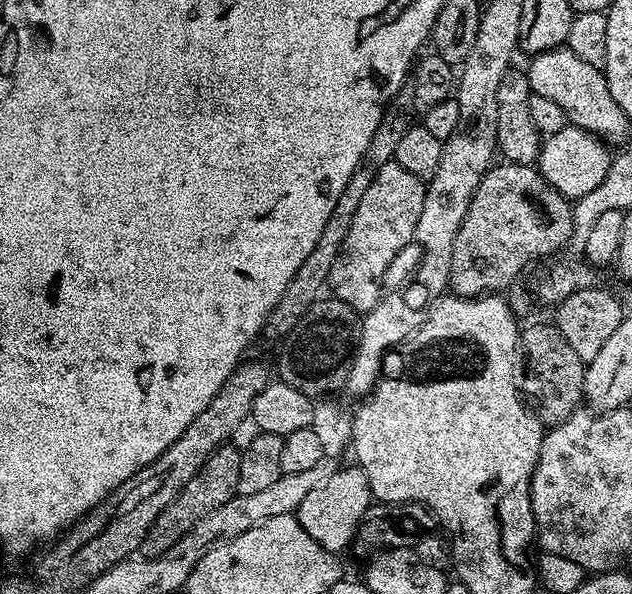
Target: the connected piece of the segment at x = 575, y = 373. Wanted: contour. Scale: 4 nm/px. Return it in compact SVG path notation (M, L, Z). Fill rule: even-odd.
M552 322L533 323L529 328L524 328L521 331L521 351L524 358L525 355L529 358L529 367L533 370L538 385L541 386L539 414L542 424L546 428L558 427L563 421L567 421L567 417L571 417L573 411L582 406L585 397L585 369L587 364L581 360L579 353L575 353L575 349L571 349L571 345L567 345L567 337L563 337L563 333L559 333L559 329Z

